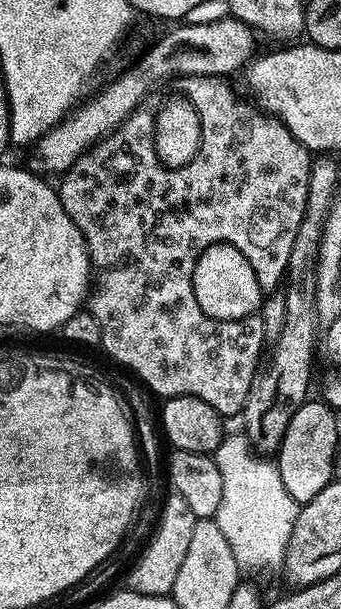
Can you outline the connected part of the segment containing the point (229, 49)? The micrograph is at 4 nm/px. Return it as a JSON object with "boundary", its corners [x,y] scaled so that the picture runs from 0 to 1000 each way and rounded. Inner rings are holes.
{"boundary":[[[666,28],[628,34],[616,39],[563,39],[510,41],[490,57],[457,66],[361,123],[346,123],[302,149],[287,149],[264,164],[232,167],[217,181],[179,195],[173,202],[152,212],[141,212],[141,218],[129,218],[85,243],[88,268],[85,279],[126,289],[179,291],[194,286],[194,279],[217,269],[252,248],[264,246],[276,236],[296,233],[311,223],[334,217],[352,204],[372,195],[381,187],[402,182],[408,176],[431,167],[449,149],[472,146],[484,136],[531,131],[537,126],[578,126],[587,123],[633,123],[642,126],[674,126],[683,117],[701,117],[730,105],[745,84],[748,53],[736,51],[727,41],[716,41],[698,31]]]}

